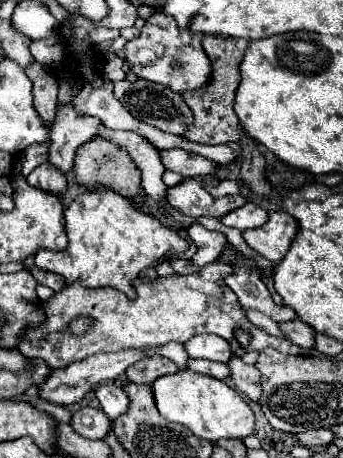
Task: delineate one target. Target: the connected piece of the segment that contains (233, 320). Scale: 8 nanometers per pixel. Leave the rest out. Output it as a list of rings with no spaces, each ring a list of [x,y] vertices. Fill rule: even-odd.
[[[211,263],[191,275],[169,275],[169,277],[157,277],[153,281],[147,279],[139,279],[135,281],[135,299],[123,297],[121,293],[115,293],[115,289],[83,289],[81,285],[65,285],[59,293],[53,293],[53,297],[49,301],[39,301],[39,309],[45,315],[45,321],[37,327],[27,327],[27,331],[23,333],[17,351],[23,353],[25,357],[43,357],[51,369],[63,369],[63,365],[69,365],[71,361],[83,361],[89,355],[95,353],[113,353],[119,349],[141,349],[141,347],[149,347],[149,345],[167,345],[171,341],[179,341],[179,343],[187,343],[191,337],[201,335],[201,333],[213,333],[223,337],[225,341],[229,341],[233,355],[243,357],[249,349],[251,351],[263,351],[265,347],[273,347],[285,355],[293,355],[293,343],[289,339],[279,339],[279,337],[271,337],[269,333],[263,333],[259,327],[251,325],[249,319],[245,317],[245,313],[239,309],[239,301],[235,297],[235,293],[225,285],[225,275],[231,273],[231,265],[223,265],[223,263]],[[77,317],[89,317],[93,323],[89,327],[89,331],[85,331],[83,335],[73,335],[69,331],[69,323]],[[235,329],[245,329],[253,335],[253,341],[247,347],[241,347],[235,339]]]

